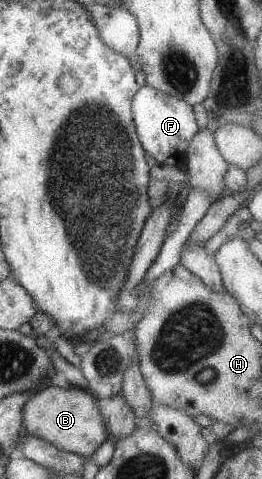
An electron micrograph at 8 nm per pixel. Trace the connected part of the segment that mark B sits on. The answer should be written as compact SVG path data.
M77 386L43 387L31 395L22 408L22 426L27 434L50 442L60 451L91 457L109 438L95 395Z

